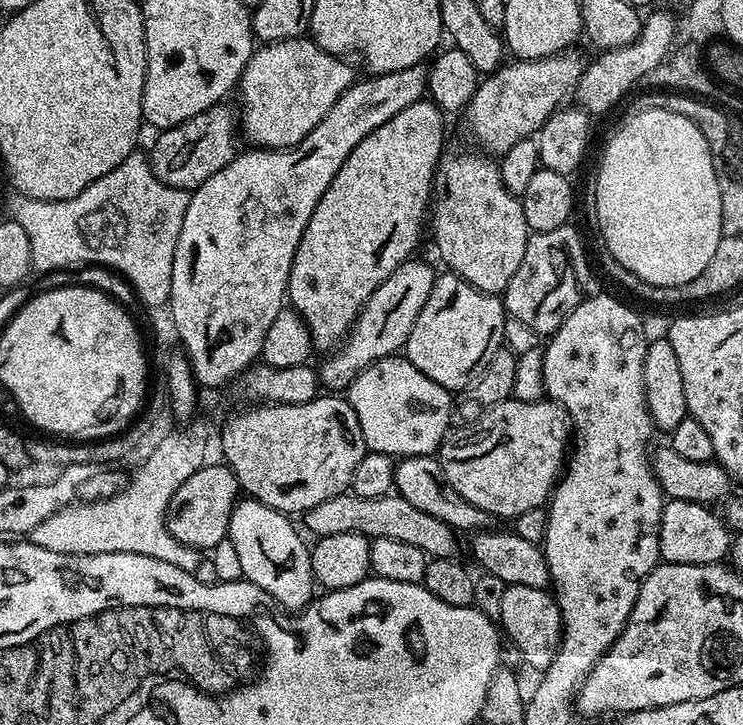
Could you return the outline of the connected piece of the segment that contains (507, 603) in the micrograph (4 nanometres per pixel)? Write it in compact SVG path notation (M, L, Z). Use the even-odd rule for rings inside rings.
M509 584L500 596L500 616L498 624L503 635L512 639L520 656L532 668L543 670L554 662L556 651L560 648L562 625L560 623L560 607L556 604L555 595L551 591L534 586L518 586Z

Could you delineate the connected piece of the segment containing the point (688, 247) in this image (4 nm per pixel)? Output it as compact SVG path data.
M646 108L633 111L633 116L613 134L604 148L604 157L600 160L600 173L596 176L596 220L600 223L600 232L604 235L607 255L613 256L629 277L637 276L640 280L652 284L653 289L673 288L686 282L694 282L706 266L710 266L710 258L714 258L714 250L718 250L718 242L724 235L722 230L722 198L718 190L718 178L714 174L714 162L710 154L710 144L702 134L702 130L690 118L682 114L674 114L665 108Z

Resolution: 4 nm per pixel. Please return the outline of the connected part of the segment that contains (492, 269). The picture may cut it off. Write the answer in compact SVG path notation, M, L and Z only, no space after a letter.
M464 148L458 149L457 152L448 150L440 157L434 177L436 197L430 212L430 232L432 228L436 248L440 251L441 258L448 263L445 264L447 271L455 272L479 292L502 294L510 278L514 278L522 262L522 254L526 254L530 229L520 205L521 197L512 196L504 189L499 163L491 155L480 150L475 151L467 152Z

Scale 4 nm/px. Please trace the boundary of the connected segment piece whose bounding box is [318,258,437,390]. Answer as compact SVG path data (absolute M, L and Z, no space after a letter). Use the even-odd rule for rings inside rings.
M416 259L405 260L398 270L394 270L394 274L390 274L390 278L380 283L378 290L370 294L368 303L356 315L356 321L339 347L325 355L328 357L324 365L318 368L318 379L325 389L347 390L366 366L387 356L395 356L403 349L437 278L437 273L432 272L430 265Z

